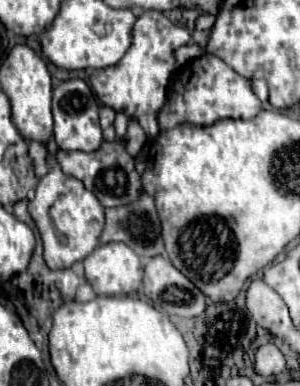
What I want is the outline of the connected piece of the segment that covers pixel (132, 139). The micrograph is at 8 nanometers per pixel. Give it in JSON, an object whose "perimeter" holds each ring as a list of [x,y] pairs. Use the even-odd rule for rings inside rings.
{"perimeter":[[[134,118],[128,120],[128,130],[126,130],[124,140],[126,140],[126,152],[130,152],[130,156],[136,158],[138,152],[140,152],[140,148],[146,142],[146,134],[144,134],[142,126],[138,124],[138,120],[134,120]]]}

